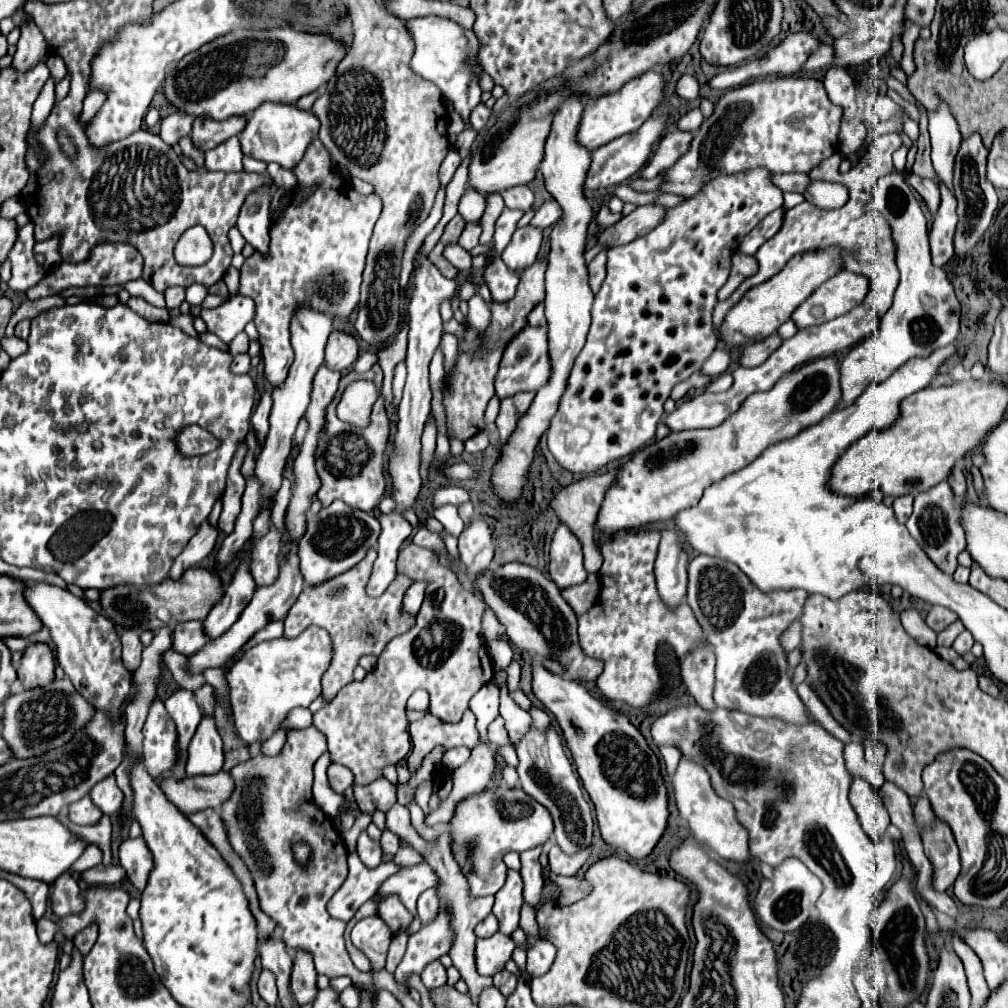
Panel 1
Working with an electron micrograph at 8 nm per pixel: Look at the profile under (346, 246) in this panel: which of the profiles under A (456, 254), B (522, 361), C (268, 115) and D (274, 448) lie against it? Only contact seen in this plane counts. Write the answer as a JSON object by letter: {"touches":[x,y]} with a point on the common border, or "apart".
{"A":"apart","B":"apart","C":{"touches":[304,153]},"D":{"touches":[290,336]}}

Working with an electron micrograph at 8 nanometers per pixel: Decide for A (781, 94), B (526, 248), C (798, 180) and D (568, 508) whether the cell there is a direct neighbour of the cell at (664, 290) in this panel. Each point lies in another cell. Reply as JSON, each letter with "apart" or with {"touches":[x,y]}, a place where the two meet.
{"A":{"touches":[730,174]},"B":"apart","C":{"touches":[774,184]},"D":{"touches":[590,474]}}

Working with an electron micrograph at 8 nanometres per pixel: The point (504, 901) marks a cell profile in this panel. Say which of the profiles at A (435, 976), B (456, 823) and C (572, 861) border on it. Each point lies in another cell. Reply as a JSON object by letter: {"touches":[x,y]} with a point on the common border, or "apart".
{"A":"apart","B":{"touches":[503,883]},"C":"apart"}

